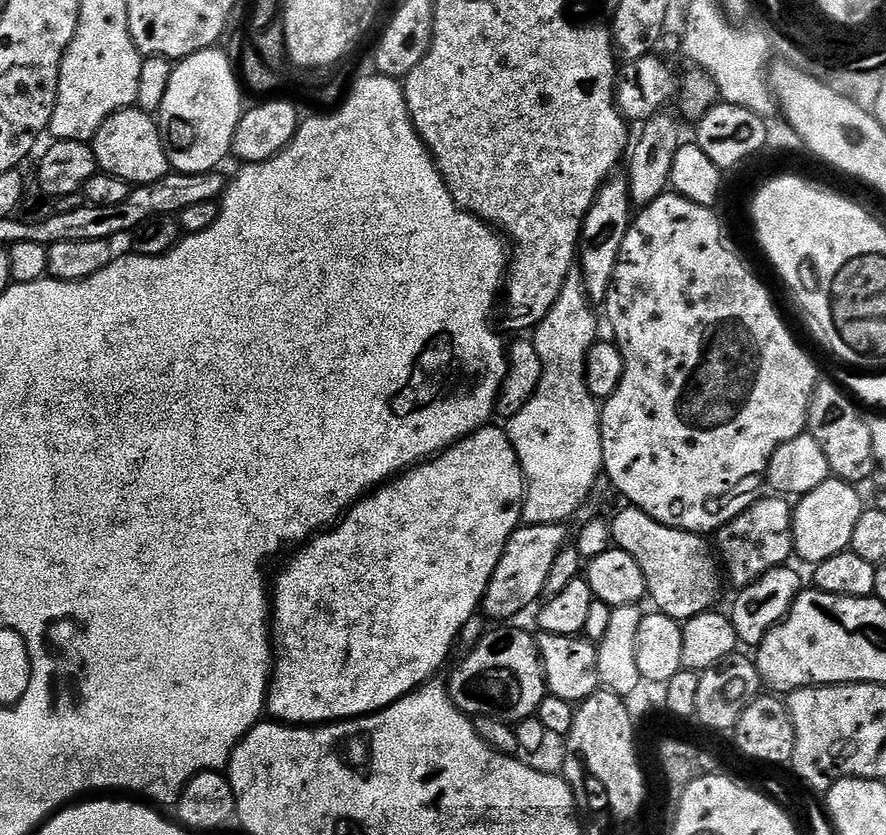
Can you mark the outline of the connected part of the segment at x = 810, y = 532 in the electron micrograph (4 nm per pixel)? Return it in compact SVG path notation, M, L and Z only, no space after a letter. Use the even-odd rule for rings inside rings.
M830 478L818 486L818 490L810 490L810 494L799 497L795 501L792 513L792 546L797 557L801 556L809 566L826 562L826 558L834 558L834 554L849 551L854 538L854 526L858 526L858 518L866 510L866 503L859 496L857 485L847 484L844 480Z

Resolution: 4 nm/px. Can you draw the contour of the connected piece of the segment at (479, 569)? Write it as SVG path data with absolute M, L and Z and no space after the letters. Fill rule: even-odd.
M485 426L480 428L474 434L470 434L465 440L460 440L457 444L452 445L451 448L433 456L431 460L423 464L418 464L415 468L408 469L407 472L401 472L399 476L389 480L388 483L381 484L380 487L375 489L371 494L361 498L353 508L349 508L346 515L339 523L313 536L311 540L307 541L303 546L297 547L295 551L291 553L293 556L289 558L288 565L277 574L276 580L274 576L274 583L270 588L270 639L274 649L274 671L268 689L266 712L273 721L282 724L295 724L297 726L323 726L341 720L354 720L374 712L379 712L381 708L388 708L394 702L398 702L403 696L408 695L409 692L415 692L417 688L429 683L429 681L435 677L432 675L447 662L448 655L452 652L452 643L459 638L460 631L471 622L472 615L478 612L478 609L483 605L484 595L488 589L490 578L494 574L494 570L502 558L504 548L507 546L509 538L515 534L517 528L521 527L524 514L524 493L526 491L526 485L524 483L524 471L518 462L518 454L514 450L514 446L508 441L507 431L505 431L503 427L492 427L493 426Z

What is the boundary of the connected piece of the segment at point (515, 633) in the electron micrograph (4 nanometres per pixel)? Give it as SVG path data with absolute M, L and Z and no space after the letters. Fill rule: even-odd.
M504 626L501 632L488 632L472 648L472 653L446 680L448 697L458 710L469 718L485 716L515 726L526 718L537 715L546 695L544 667L533 633Z

